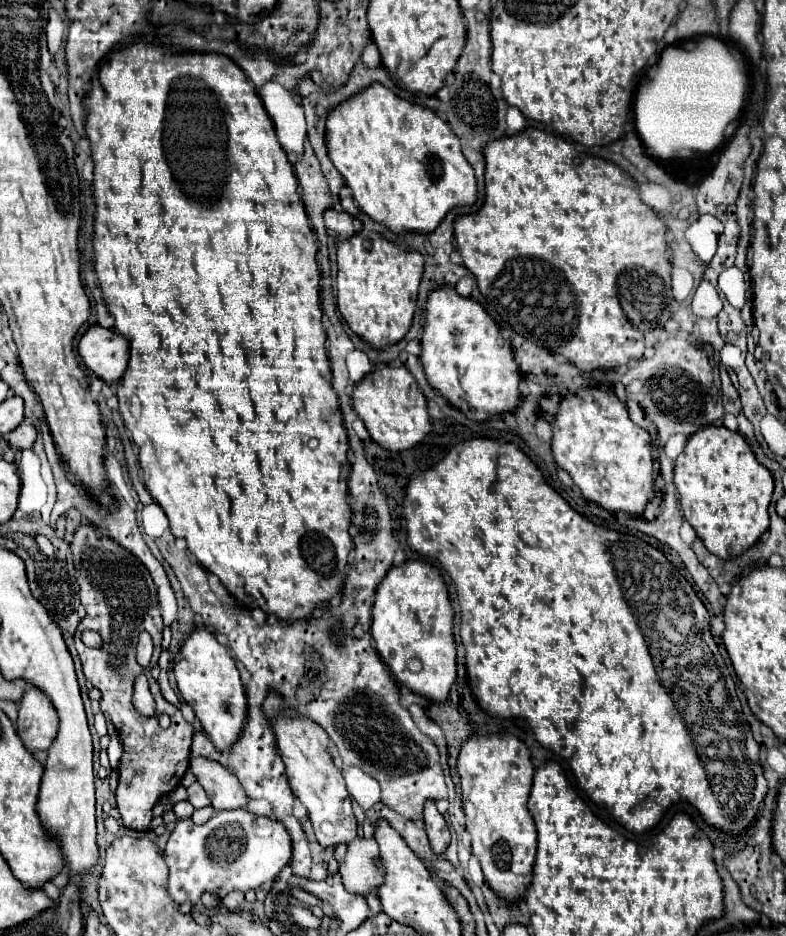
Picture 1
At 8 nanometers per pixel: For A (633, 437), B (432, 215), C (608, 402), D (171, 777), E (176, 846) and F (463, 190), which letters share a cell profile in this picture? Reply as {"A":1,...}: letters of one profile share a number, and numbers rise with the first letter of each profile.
{"A":1,"B":2,"C":1,"D":3,"E":4,"F":2}

